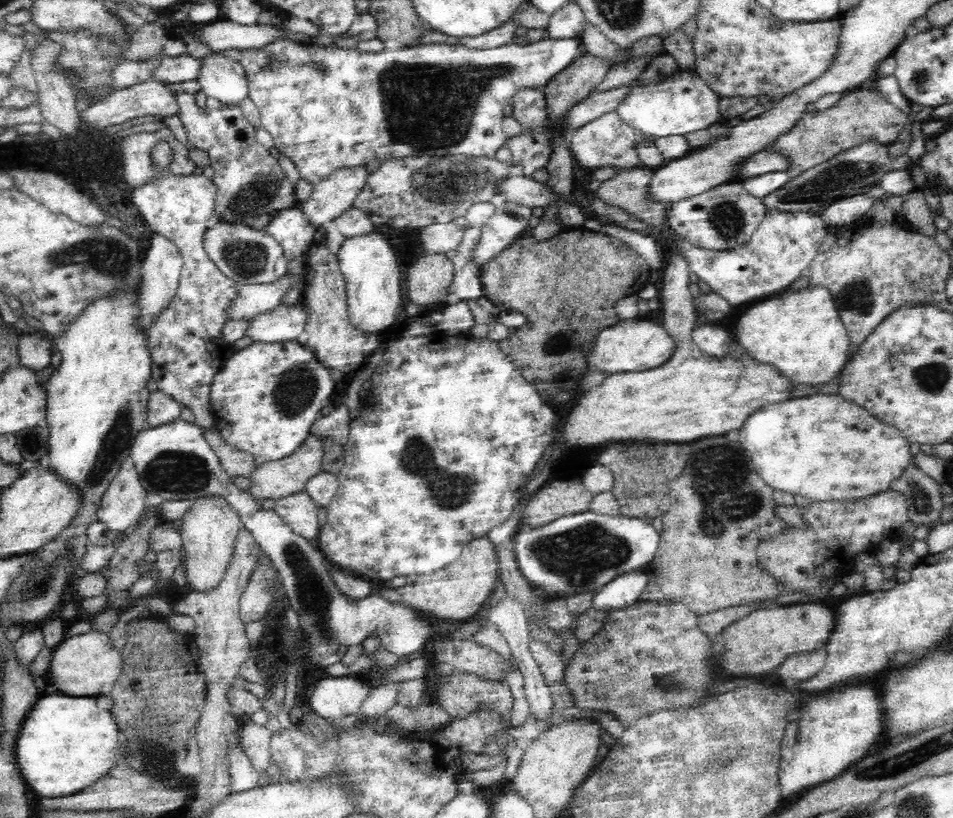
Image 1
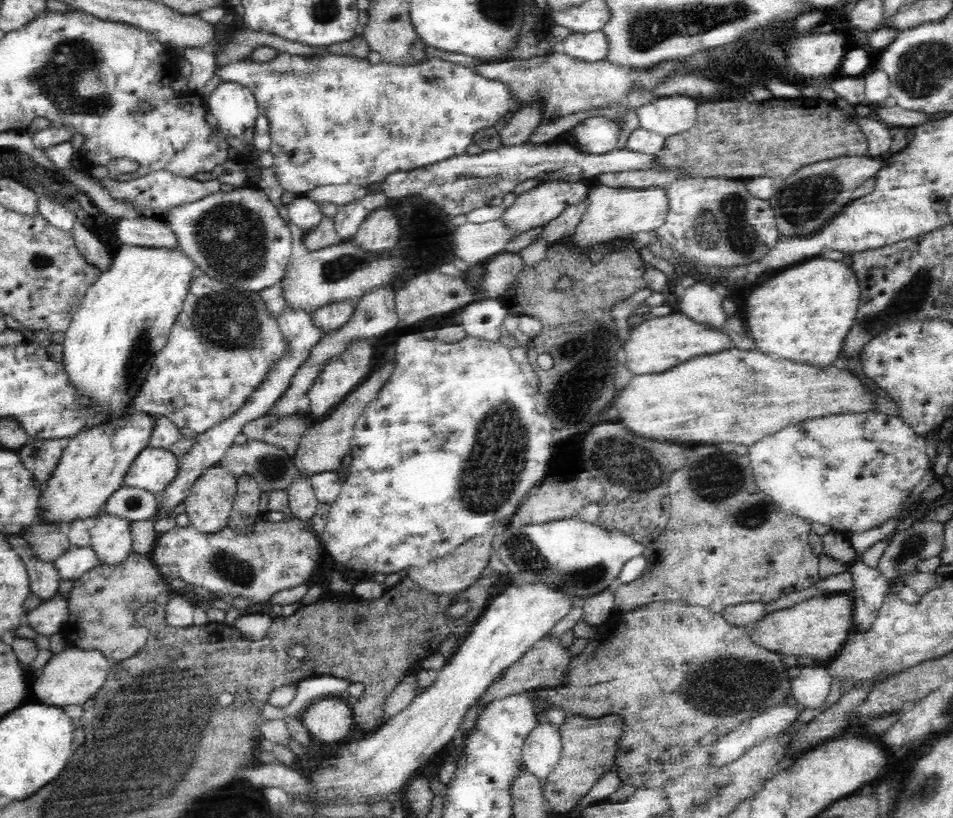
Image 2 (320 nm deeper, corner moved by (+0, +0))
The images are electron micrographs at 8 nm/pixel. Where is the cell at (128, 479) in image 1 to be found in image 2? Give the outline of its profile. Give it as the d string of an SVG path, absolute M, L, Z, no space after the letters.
M102 511L93 520L89 546L96 553L100 564L119 564L133 553L132 522L128 518Z

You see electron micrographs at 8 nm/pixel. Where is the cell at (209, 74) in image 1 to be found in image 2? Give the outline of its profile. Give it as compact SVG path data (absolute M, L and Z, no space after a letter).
M221 82L206 105L225 134L247 144L253 143L259 112L256 97L249 87L237 82Z

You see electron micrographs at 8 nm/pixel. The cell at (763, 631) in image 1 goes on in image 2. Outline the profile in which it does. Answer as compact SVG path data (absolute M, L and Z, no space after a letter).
M846 593L820 594L803 600L787 609L767 613L749 632L750 640L759 648L780 653L782 656L809 657L811 660L834 659L846 644L853 628L855 603Z

